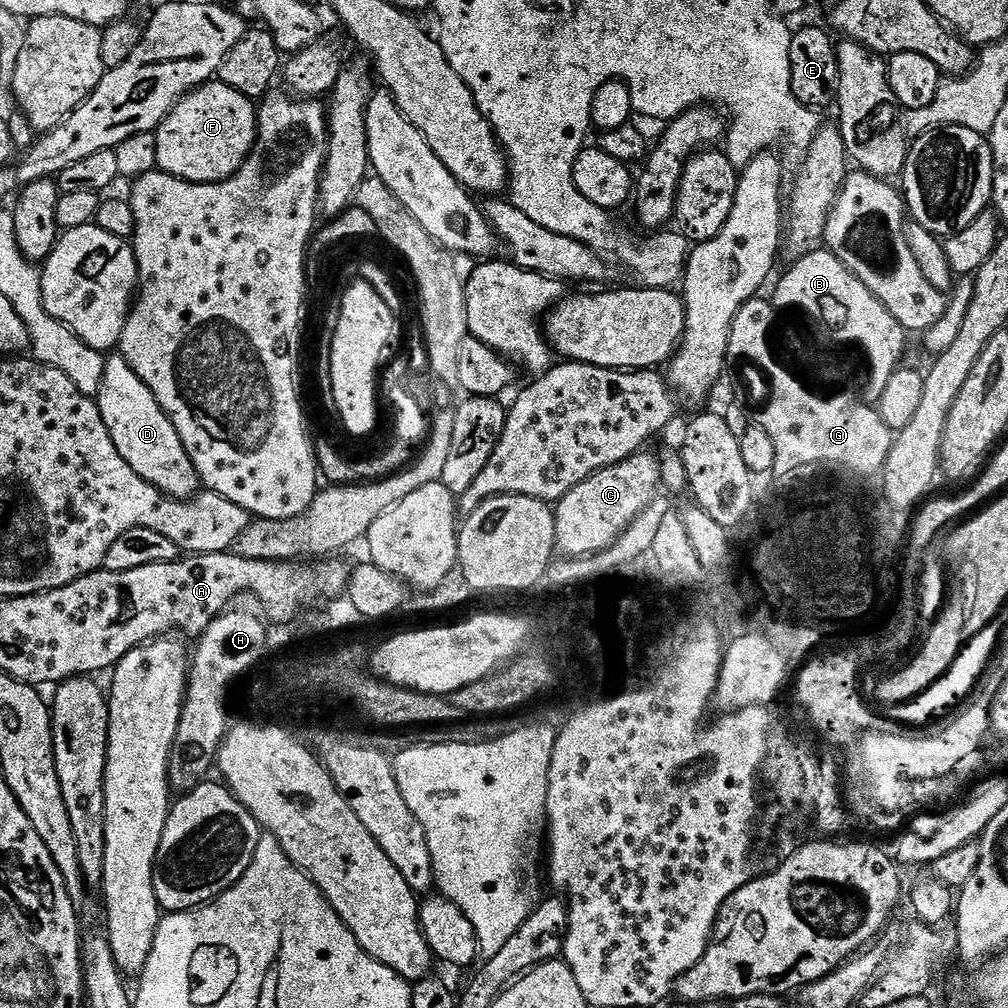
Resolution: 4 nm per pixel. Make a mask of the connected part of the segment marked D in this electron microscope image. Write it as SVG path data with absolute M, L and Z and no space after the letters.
M119 354L105 359L98 403L102 422L106 422L106 430L110 430L114 446L118 446L118 454L130 462L130 470L134 470L134 474L146 478L150 486L174 500L191 500L201 491L200 475L194 470L194 462L190 462L190 454L186 454L182 446L182 438L178 438L178 430L174 430L150 386L130 370L130 362Z

